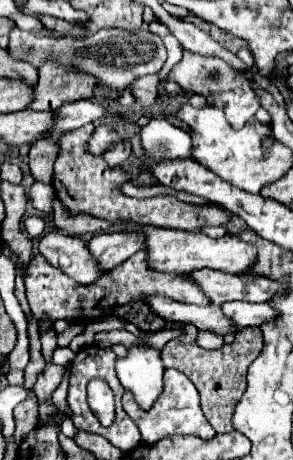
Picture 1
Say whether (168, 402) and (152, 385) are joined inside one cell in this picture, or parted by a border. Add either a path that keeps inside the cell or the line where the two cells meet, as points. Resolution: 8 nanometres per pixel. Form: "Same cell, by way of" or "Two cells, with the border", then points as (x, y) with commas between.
Two cells, with the border (125, 391), (130, 393), (133, 401), (143, 410), (143, 413), (148, 413), (152, 406), (155, 406), (160, 394), (163, 394), (165, 369)

